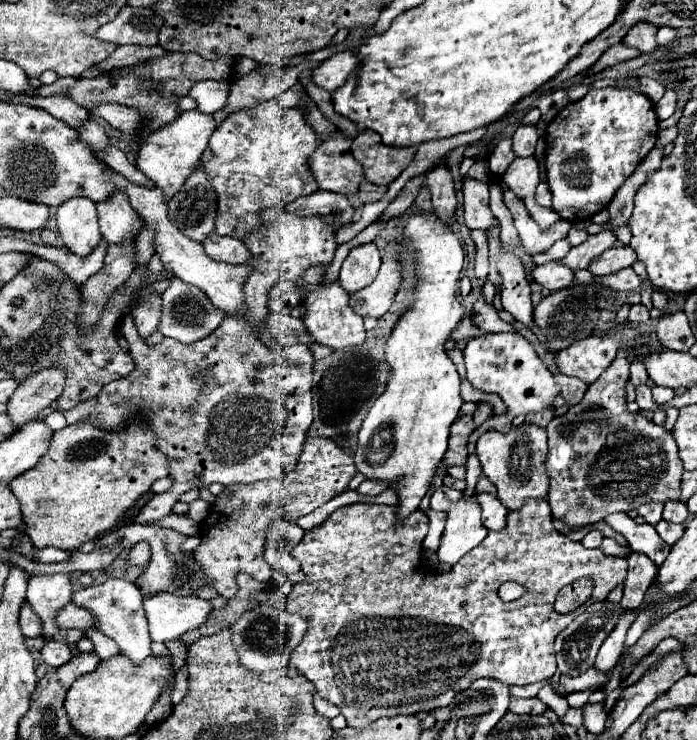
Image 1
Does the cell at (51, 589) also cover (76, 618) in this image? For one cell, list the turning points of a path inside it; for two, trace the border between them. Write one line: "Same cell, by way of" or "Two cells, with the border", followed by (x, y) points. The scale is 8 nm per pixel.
Two cells, with the border (60, 630), (59, 626), (56, 624), (55, 621), (56, 610), (62, 609), (65, 605), (68, 605), (71, 602)

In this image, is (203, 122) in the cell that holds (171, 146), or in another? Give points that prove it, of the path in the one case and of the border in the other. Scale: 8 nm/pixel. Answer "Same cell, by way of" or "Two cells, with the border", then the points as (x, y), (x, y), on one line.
Same cell, by way of (184, 134)

